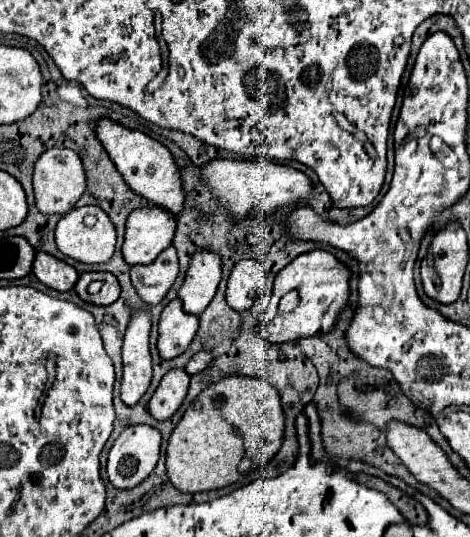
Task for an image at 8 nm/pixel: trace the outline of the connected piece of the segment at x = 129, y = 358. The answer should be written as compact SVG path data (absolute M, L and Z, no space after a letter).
M136 308L130 314L122 346L124 376L120 394L124 404L128 406L134 406L144 396L152 380L152 356L148 340L150 340L150 312L146 308Z

